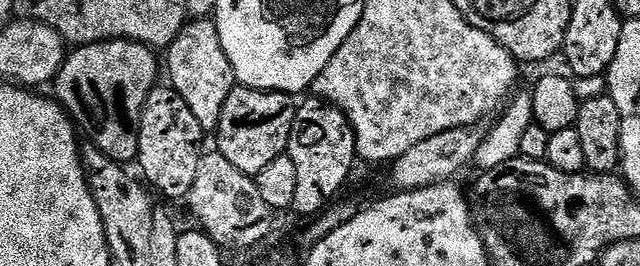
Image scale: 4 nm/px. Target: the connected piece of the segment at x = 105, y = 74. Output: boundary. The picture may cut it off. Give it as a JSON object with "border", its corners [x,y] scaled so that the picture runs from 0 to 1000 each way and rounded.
{"border":[[[155,154],[145,169],[114,180],[100,218],[98,252],[88,274],[86,376],[105,417],[120,489],[138,500],[142,541],[173,605],[211,609],[219,586],[219,436],[228,402],[228,372],[245,331],[244,286],[252,286],[253,244],[244,233],[245,203],[236,169],[219,154]]]}

